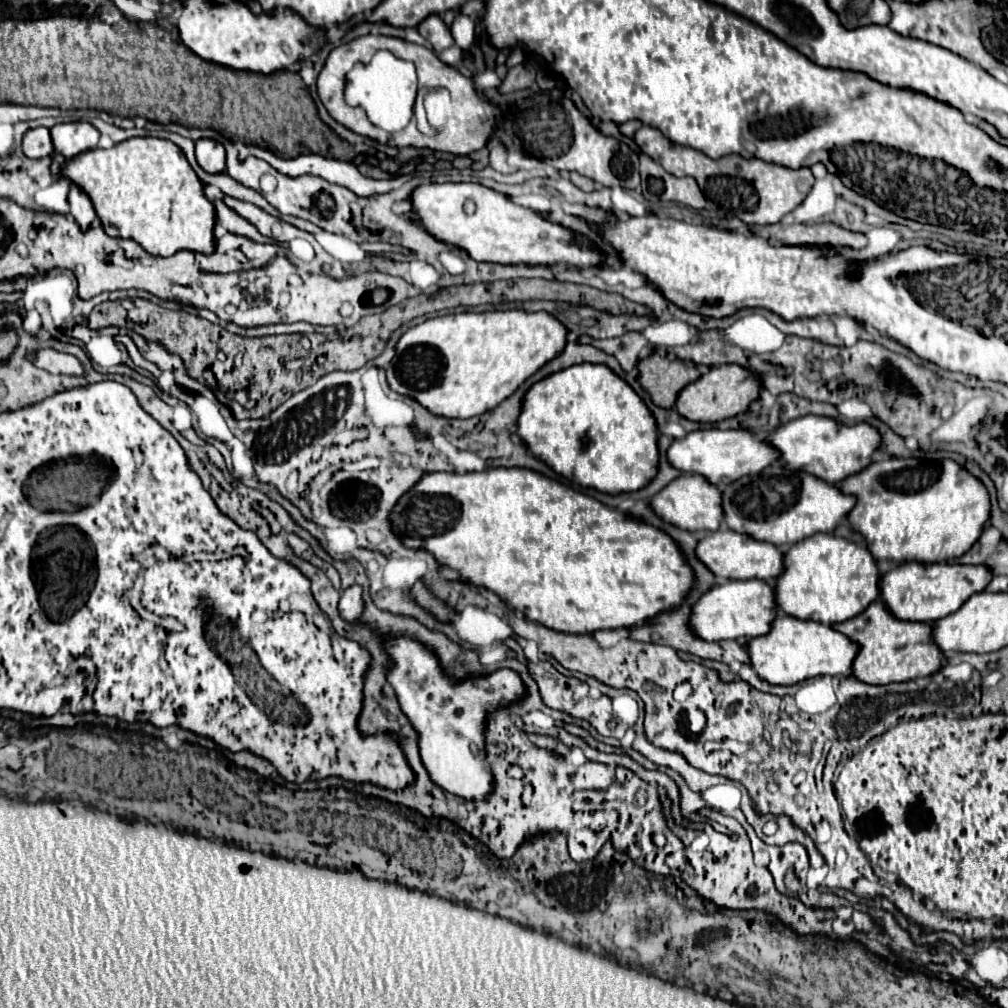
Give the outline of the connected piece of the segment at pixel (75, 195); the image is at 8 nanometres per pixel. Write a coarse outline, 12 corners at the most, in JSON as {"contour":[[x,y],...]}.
{"contour":[[72,185],[70,213],[80,231],[88,231],[96,219],[90,197]]}

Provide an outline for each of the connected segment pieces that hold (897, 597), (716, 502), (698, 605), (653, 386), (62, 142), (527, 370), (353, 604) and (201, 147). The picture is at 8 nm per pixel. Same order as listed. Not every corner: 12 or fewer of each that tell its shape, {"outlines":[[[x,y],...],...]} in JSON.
{"outlines":[[[900,563],[878,583],[888,611],[934,623],[984,591],[986,565]],[[700,475],[670,481],[648,507],[690,533],[722,523],[720,491]],[[760,579],[726,581],[690,609],[704,641],[758,637],[778,607]],[[656,353],[638,361],[638,383],[654,405],[672,409],[696,381],[692,363]],[[90,123],[50,129],[54,151],[72,159],[96,147],[100,133]],[[520,309],[426,319],[392,389],[432,415],[492,411],[562,353]],[[348,587],[340,597],[340,615],[346,621],[360,617],[364,609],[362,587]],[[198,139],[196,159],[206,173],[226,171],[218,141]]]}

